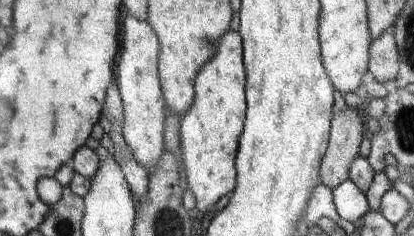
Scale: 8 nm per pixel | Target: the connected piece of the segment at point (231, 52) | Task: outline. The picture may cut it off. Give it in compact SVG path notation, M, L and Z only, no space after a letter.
M238 31L226 32L218 42L213 58L198 72L193 106L180 120L182 168L188 187L196 198L196 208L208 212L222 196L237 186L236 158L244 132L246 70L243 63L243 40Z

